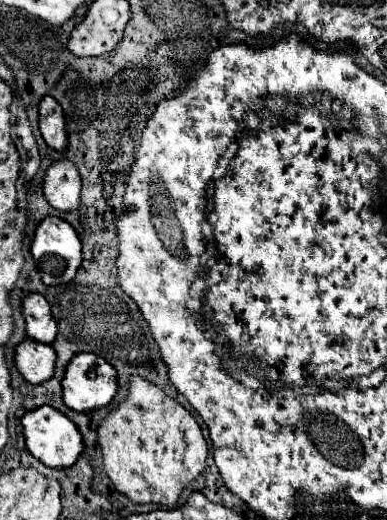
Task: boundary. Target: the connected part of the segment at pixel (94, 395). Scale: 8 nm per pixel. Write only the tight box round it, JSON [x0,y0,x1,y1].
[61,353,117,411]

